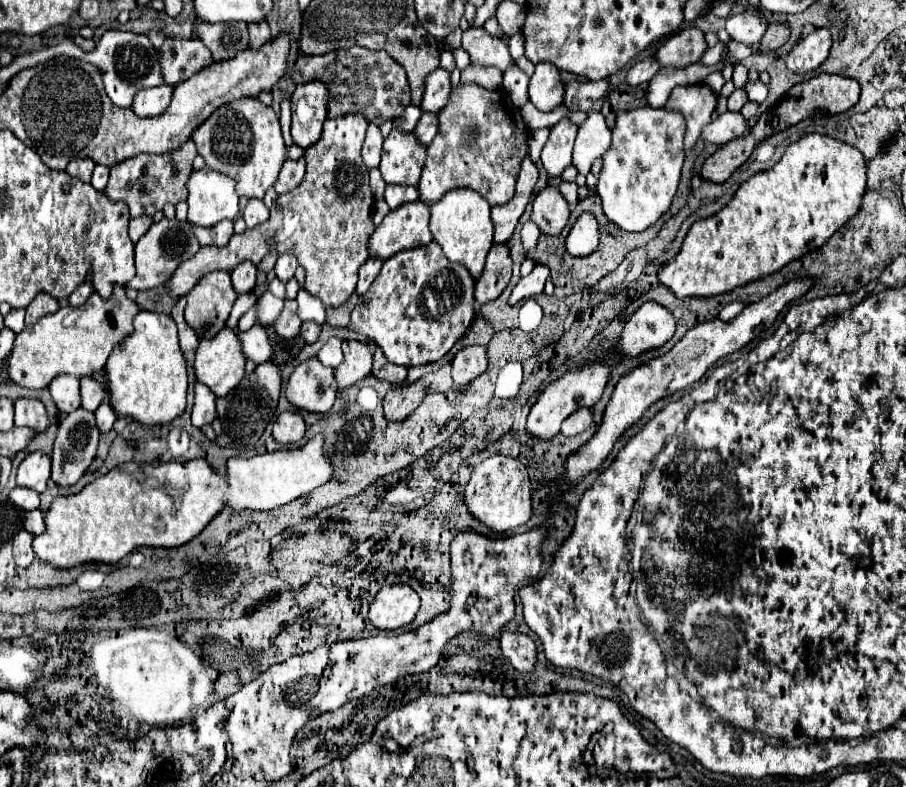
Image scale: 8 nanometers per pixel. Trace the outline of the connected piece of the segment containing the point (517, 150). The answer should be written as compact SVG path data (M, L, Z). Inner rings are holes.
M477 84L459 86L451 92L447 106L439 112L439 136L427 148L427 160L423 166L423 174L419 180L419 200L427 206L435 204L449 190L455 188L471 188L481 190L481 196L491 204L505 204L513 198L515 180L519 174L519 166L527 154L527 124L521 118L519 108L515 108L509 96L503 90L489 92Z

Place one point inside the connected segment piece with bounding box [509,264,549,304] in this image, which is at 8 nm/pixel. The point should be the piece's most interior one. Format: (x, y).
(531, 285)

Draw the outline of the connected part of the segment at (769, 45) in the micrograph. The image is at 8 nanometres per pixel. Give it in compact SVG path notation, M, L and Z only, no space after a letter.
M769 24L763 40L761 40L761 52L769 52L775 50L779 46L785 44L785 40L789 38L789 30L781 24Z

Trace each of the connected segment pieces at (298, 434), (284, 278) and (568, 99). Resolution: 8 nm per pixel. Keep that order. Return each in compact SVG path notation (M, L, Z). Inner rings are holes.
M283 412L273 424L273 438L279 444L295 444L305 436L305 420L301 414Z
M283 254L279 256L277 264L275 264L275 274L281 282L289 282L293 276L295 276L295 270L297 270L297 260L295 256L289 256L289 254Z
M607 80L599 82L571 82L565 88L565 106L569 110L589 112L595 102L603 102L609 94L611 84Z

